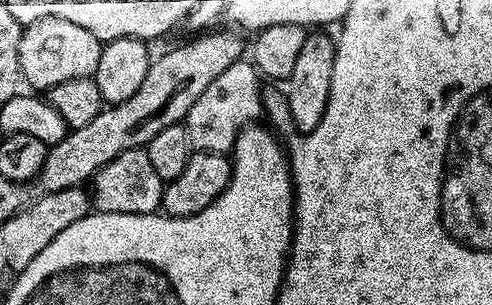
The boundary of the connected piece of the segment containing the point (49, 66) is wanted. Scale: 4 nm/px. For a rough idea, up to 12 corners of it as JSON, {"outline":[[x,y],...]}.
{"outline":[[66,18],[27,25],[25,85],[47,90],[92,76],[102,41]]}

